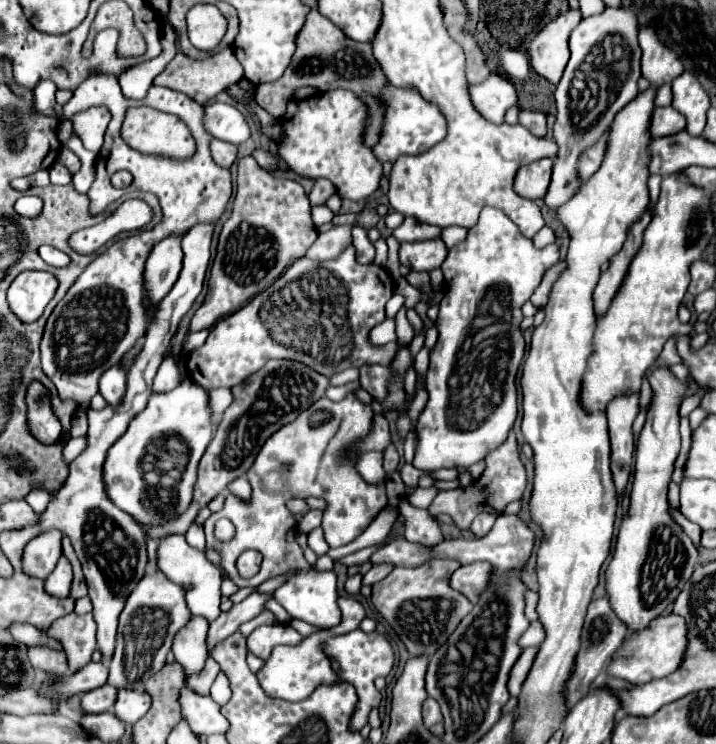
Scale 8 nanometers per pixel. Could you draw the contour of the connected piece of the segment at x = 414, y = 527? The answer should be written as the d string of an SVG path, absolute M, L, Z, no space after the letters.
M404 498L400 502L400 512L406 518L406 540L408 542L418 542L426 548L432 548L444 539L438 528L438 520L432 518L428 512L412 508Z

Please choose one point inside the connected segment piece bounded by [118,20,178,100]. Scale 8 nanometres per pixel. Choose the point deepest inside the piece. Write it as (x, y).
(134, 82)

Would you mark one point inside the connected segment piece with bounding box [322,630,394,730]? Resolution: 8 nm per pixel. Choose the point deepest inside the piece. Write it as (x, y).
(359, 658)

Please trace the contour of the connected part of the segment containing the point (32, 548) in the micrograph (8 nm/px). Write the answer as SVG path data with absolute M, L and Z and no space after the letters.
M48 530L32 538L24 548L24 572L36 578L46 578L62 556L60 540L60 530Z

